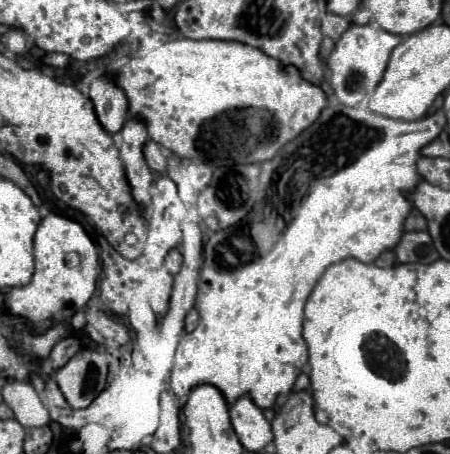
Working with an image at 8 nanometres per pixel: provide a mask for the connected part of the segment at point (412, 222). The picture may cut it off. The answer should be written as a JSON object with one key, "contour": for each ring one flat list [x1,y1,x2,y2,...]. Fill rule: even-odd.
{"contour":[[417,209,405,221,405,229,407,231,417,231,417,229,425,229,425,227,427,227,427,221,425,221,425,217]]}

